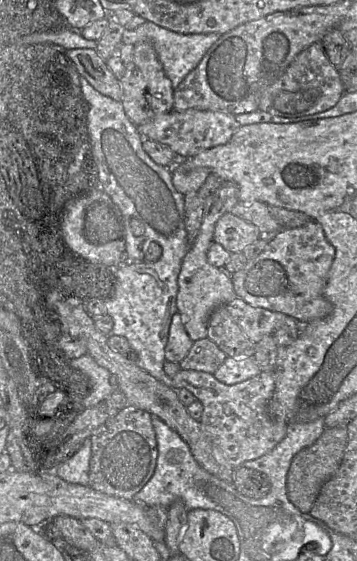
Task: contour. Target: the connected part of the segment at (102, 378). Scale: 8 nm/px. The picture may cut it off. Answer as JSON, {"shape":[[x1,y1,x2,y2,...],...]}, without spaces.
{"shape":[[88,354,70,359,69,363,73,368,85,374,90,382,90,391,83,401,83,410,106,400,118,390,116,377,107,369,99,366]]}

